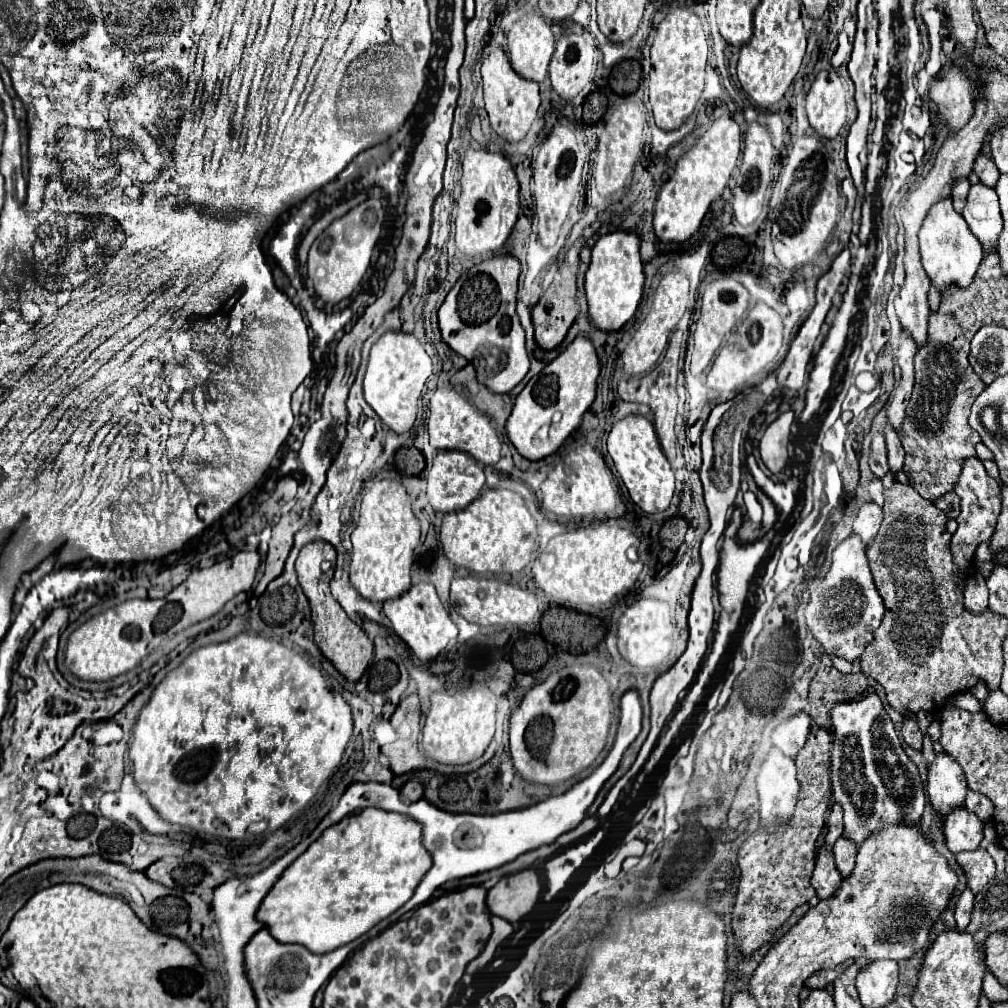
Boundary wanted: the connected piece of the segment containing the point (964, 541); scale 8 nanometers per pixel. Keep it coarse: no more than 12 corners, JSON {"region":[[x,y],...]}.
{"region":[[965,459],[955,493],[953,561],[965,575],[1001,511],[1001,485],[983,461]]}

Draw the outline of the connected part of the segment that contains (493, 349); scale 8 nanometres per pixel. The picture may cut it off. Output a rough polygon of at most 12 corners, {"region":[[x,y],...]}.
{"region":[[481,261],[439,309],[443,341],[479,383],[529,371],[515,311],[521,265]]}

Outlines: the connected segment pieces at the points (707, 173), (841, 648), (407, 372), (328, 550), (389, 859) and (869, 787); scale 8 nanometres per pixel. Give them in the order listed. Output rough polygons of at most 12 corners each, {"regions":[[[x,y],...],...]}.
{"regions":[[[713,121],[655,203],[661,241],[685,241],[723,195],[741,127]],[[849,535],[805,607],[829,655],[853,663],[881,625],[865,543]],[[411,333],[371,347],[365,401],[395,433],[417,417],[433,363]],[[307,543],[295,561],[311,603],[315,643],[357,681],[373,641],[329,591],[331,543]],[[341,819],[297,857],[257,919],[329,953],[413,895],[421,823]],[[873,693],[831,709],[831,789],[857,847],[925,789]]]}

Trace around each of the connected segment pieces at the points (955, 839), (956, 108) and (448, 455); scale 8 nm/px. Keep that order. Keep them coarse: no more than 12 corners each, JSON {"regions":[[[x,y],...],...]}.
{"regions":[[[965,807],[945,819],[945,845],[953,855],[975,851],[983,821]],[[951,67],[933,81],[929,99],[949,133],[973,115],[973,85],[965,71]],[[439,451],[427,475],[435,511],[465,509],[485,487],[483,465]]]}

